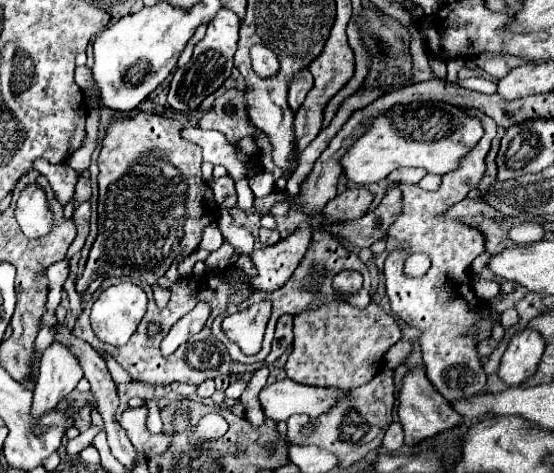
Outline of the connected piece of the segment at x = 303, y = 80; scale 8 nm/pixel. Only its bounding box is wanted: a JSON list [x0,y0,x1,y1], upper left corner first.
[287,68,313,112]

